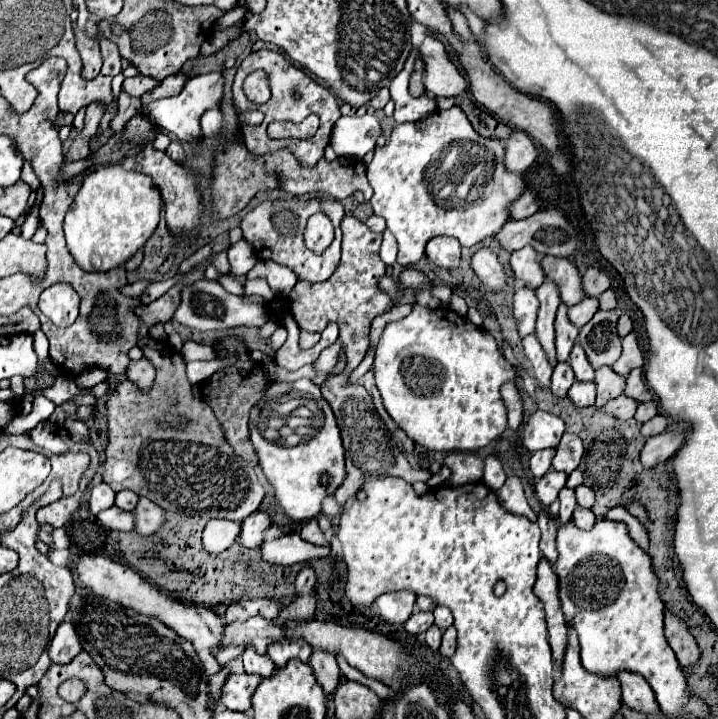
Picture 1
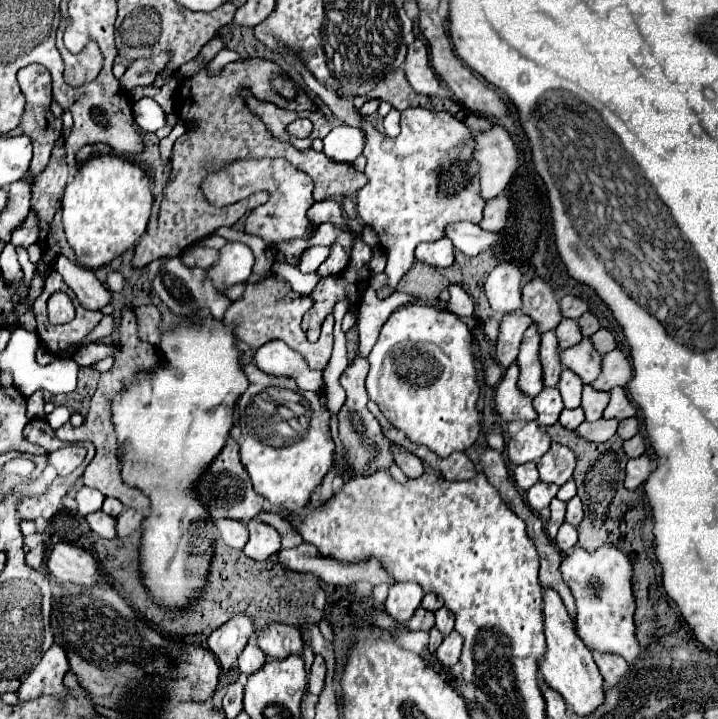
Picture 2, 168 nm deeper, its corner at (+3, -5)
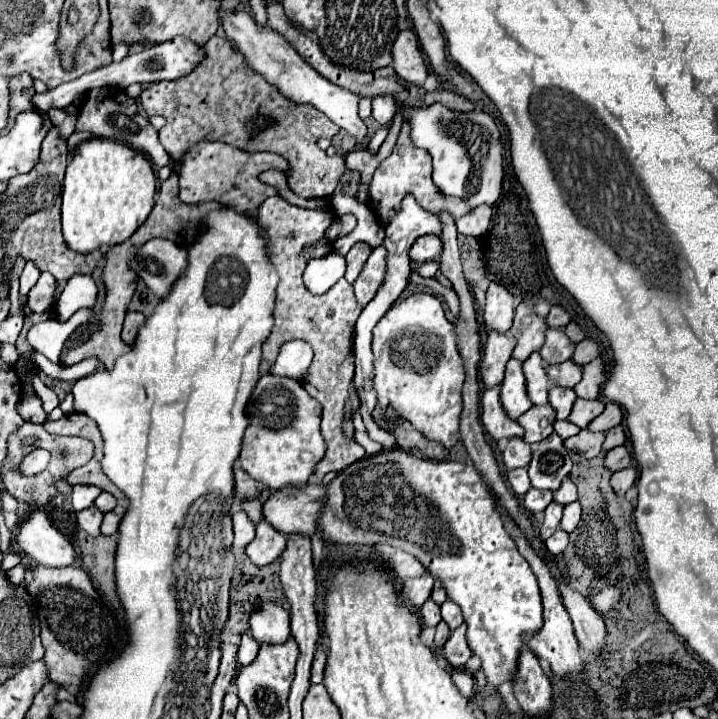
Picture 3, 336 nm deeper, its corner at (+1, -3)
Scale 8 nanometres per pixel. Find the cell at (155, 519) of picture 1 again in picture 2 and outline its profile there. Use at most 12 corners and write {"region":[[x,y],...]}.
{"region":[[124,510],[118,536],[126,538],[142,526],[144,514]]}

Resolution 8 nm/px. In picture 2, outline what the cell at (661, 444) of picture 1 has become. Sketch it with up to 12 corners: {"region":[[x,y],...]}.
{"region":[[648,454],[626,464],[626,488],[642,486],[654,468]]}

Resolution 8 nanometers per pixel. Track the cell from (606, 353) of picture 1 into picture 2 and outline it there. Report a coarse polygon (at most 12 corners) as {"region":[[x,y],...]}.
{"region":[[590,338],[560,354],[566,368],[590,384],[602,370],[602,356]]}

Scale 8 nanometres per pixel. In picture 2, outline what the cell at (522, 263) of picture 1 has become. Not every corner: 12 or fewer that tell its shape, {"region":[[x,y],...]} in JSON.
{"region":[[502,262],[484,290],[498,316],[522,308],[522,270]]}

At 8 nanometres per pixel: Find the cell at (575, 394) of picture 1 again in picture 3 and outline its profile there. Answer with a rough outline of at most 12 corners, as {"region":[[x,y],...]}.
{"region":[[568,420],[554,422],[554,432],[566,440],[578,434],[578,426]]}

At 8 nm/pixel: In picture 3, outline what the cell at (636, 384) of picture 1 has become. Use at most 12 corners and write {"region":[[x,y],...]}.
{"region":[[608,402],[588,424],[590,432],[606,432],[622,424],[622,410]]}

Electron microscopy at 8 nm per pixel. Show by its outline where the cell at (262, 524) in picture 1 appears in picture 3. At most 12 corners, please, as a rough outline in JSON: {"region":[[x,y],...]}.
{"region":[[256,524],[256,538],[246,556],[256,566],[276,560],[286,546],[286,536]]}

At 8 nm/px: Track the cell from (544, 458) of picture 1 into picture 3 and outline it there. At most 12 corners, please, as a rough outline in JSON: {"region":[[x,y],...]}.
{"region":[[526,468],[508,470],[508,484],[516,496],[530,488]]}

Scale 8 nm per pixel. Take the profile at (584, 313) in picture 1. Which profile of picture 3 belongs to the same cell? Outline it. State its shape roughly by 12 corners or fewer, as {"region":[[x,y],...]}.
{"region":[[546,332],[540,356],[546,364],[560,364],[572,356],[574,342],[562,332]]}

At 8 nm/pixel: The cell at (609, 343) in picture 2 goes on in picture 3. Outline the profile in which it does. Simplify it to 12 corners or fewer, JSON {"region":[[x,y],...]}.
{"region":[[582,340],[574,348],[572,362],[584,366],[600,350],[594,340]]}

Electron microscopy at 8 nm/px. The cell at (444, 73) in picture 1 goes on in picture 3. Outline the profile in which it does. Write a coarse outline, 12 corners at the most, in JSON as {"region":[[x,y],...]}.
{"region":[[402,30],[392,46],[396,74],[416,86],[428,68],[412,30]]}

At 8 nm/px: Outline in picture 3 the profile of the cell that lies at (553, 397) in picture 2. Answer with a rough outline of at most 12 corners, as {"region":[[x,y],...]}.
{"region":[[532,406],[522,414],[524,442],[534,444],[554,432],[554,412]]}

